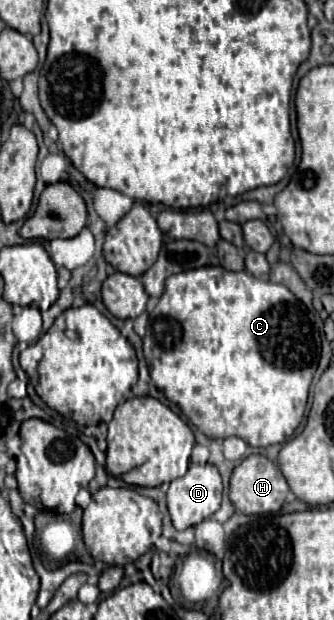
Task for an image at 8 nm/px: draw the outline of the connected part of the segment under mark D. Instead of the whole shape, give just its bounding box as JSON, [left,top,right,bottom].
[167,464,223,530]

